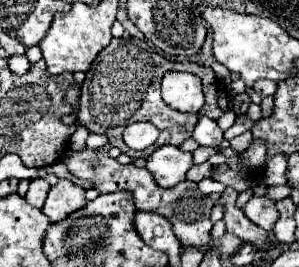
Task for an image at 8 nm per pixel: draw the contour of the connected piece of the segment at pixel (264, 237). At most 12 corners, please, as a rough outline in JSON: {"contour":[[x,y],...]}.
{"contour":[[226,187],[216,206],[226,232],[256,248],[268,248],[268,232],[236,206],[238,193]]}

